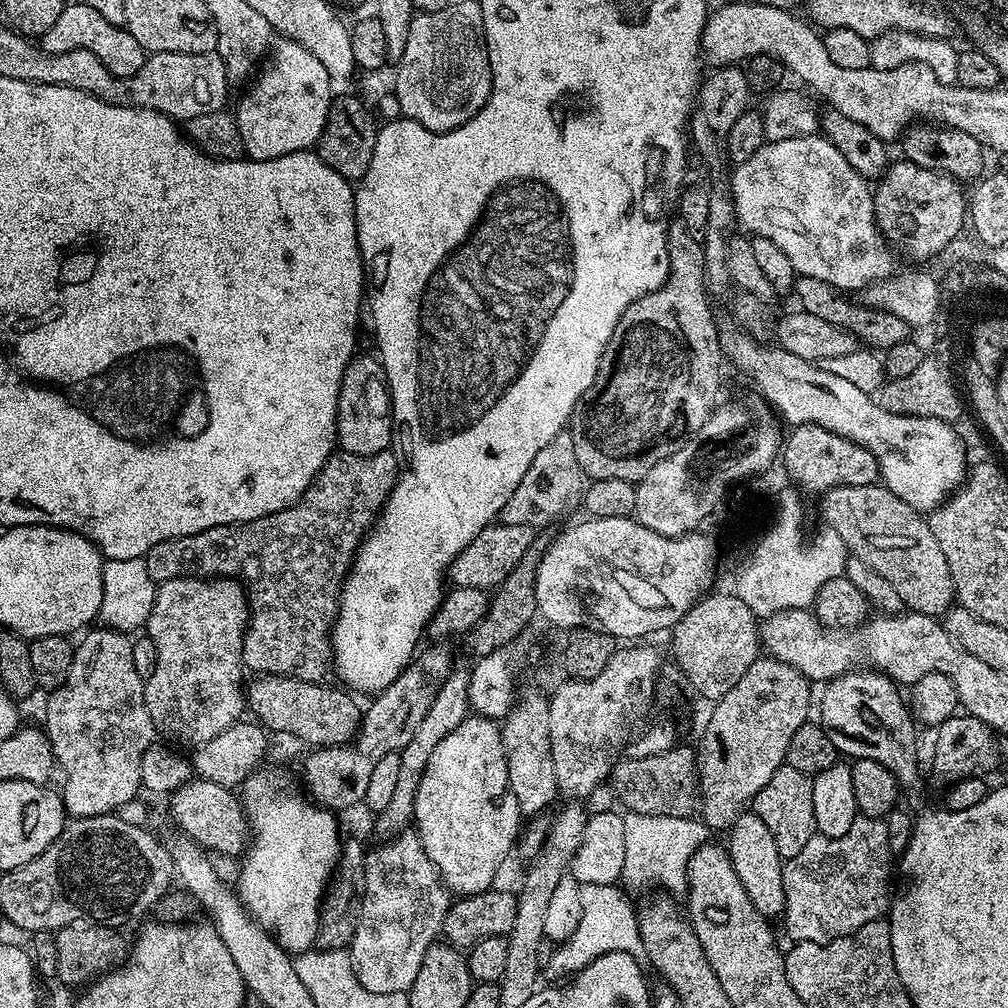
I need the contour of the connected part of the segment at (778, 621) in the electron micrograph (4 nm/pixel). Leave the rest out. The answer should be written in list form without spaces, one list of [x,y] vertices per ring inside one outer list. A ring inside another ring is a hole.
[[[790,609],[776,612],[759,625],[758,631],[763,651],[771,659],[794,666],[809,681],[827,682],[832,677],[843,676],[853,667],[852,659],[856,656],[855,638],[852,634],[829,634],[816,623],[816,617],[811,611]]]

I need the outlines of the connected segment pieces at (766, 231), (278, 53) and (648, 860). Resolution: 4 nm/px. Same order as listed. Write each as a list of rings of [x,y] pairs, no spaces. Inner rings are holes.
[[[813,134],[810,136],[795,136],[794,138],[786,138],[785,140],[767,141],[758,150],[758,154],[754,154],[754,158],[735,165],[731,170],[733,172],[730,195],[732,205],[736,207],[736,219],[739,227],[743,229],[745,233],[751,234],[752,236],[770,238],[770,242],[774,242],[774,246],[778,246],[778,250],[782,250],[782,254],[786,254],[786,258],[790,258],[790,266],[794,266],[797,276],[818,278],[822,282],[831,284],[832,287],[837,290],[844,290],[843,288],[863,290],[876,280],[887,280],[889,276],[897,271],[897,257],[894,255],[893,249],[890,247],[888,241],[884,239],[884,235],[881,234],[880,227],[876,225],[874,202],[872,201],[874,192],[870,187],[869,181],[862,179],[858,174],[858,170],[854,170],[854,166],[850,166],[850,162],[846,162],[846,158],[829,142],[827,136],[823,134]]]
[[[282,35],[273,37],[270,48],[260,74],[234,112],[245,155],[260,161],[311,149],[320,139],[332,101],[332,79],[318,58],[296,40]]]
[[[628,812],[625,824],[625,868],[622,884],[625,889],[648,888],[660,883],[668,894],[683,893],[688,886],[688,863],[703,844],[709,843],[710,829],[696,818],[681,816],[643,816]]]

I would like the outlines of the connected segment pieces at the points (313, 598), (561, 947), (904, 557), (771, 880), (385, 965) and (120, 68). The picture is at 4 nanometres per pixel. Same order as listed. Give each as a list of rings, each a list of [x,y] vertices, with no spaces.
[[[392,450],[373,456],[337,451],[328,457],[308,489],[289,508],[245,524],[223,524],[193,536],[158,542],[158,546],[154,546],[143,557],[146,570],[150,570],[150,578],[157,582],[186,575],[239,578],[246,585],[250,609],[250,619],[244,634],[245,669],[252,671],[253,668],[256,674],[292,676],[311,684],[321,683],[325,679],[323,676],[333,667],[330,618],[336,614],[342,577],[351,568],[360,541],[388,501],[401,467],[397,453]]]
[[[581,884],[580,893],[582,894],[582,919],[578,922],[578,930],[574,930],[574,934],[566,941],[557,943],[552,949],[552,957],[548,965],[542,968],[543,975],[549,976],[549,981],[564,982],[569,978],[575,977],[577,972],[581,972],[586,966],[590,966],[590,962],[594,962],[598,958],[602,958],[611,952],[621,952],[622,954],[630,954],[630,958],[637,960],[642,966],[648,964],[648,955],[642,946],[642,938],[638,930],[637,909],[632,909],[632,904],[627,900],[625,889],[616,884],[608,885],[590,885]]]
[[[867,484],[864,487],[834,487],[823,493],[823,521],[831,526],[842,538],[851,557],[869,566],[876,574],[889,582],[899,594],[902,602],[909,611],[922,613],[933,618],[945,615],[955,603],[955,588],[946,556],[941,546],[934,539],[927,519],[897,495],[894,495],[883,484]]]
[[[745,810],[732,824],[727,833],[726,851],[730,862],[734,866],[734,874],[738,874],[738,882],[746,886],[746,894],[750,894],[750,902],[766,918],[783,917],[784,891],[782,890],[782,874],[784,873],[784,860],[778,854],[778,845],[770,830],[766,830],[766,822],[758,818],[755,811]]]
[[[405,830],[381,843],[377,852],[369,851],[362,881],[362,899],[358,904],[356,929],[350,945],[352,969],[356,971],[358,982],[374,994],[398,994],[411,988],[426,950],[441,935],[441,924],[450,905],[450,893],[445,888],[436,867],[426,854],[419,835]]]
[[[87,2],[65,3],[62,15],[54,21],[50,30],[46,30],[44,36],[39,37],[38,44],[44,51],[54,54],[70,50],[90,50],[90,54],[98,57],[102,66],[106,66],[106,70],[110,70],[116,76],[133,76],[138,70],[142,70],[146,59],[145,50],[138,46],[134,34],[130,34],[127,28],[119,24],[106,22],[106,18],[102,18],[102,14],[98,14],[98,10],[94,10],[94,6]]]

